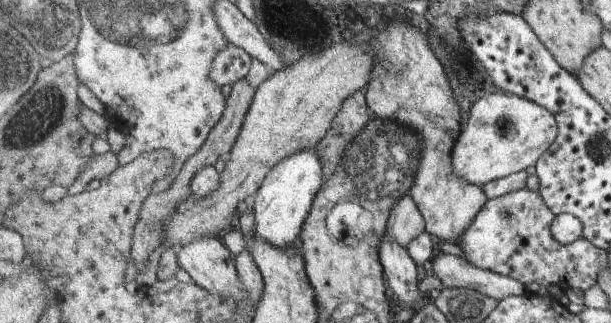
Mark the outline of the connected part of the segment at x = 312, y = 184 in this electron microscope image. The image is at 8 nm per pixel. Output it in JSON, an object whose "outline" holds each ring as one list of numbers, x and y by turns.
{"outline":[[306,149,283,159,255,193,254,215,257,235,279,248,298,247,316,196,325,182,323,161,316,149]]}

